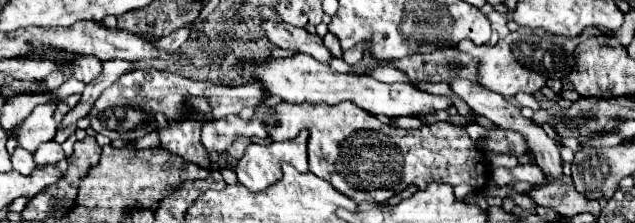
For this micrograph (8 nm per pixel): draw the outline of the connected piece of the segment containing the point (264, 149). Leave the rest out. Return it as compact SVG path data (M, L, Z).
M307 131L291 141L273 141L271 145L249 145L235 171L239 181L251 191L263 191L283 177L281 165L291 163L301 173L309 171L307 165Z

